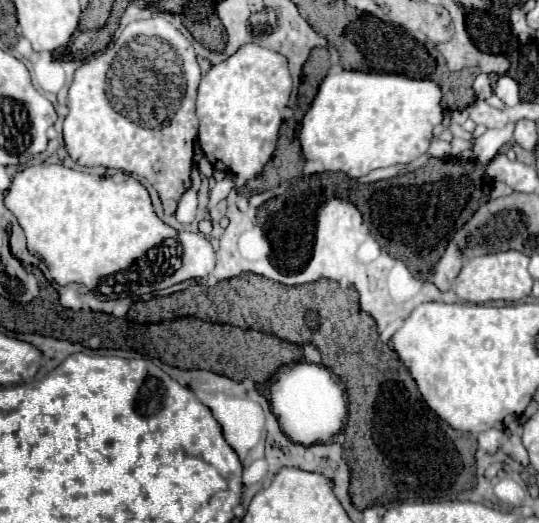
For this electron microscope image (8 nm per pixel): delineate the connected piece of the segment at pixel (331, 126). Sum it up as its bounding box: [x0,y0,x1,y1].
[298,71,442,177]

